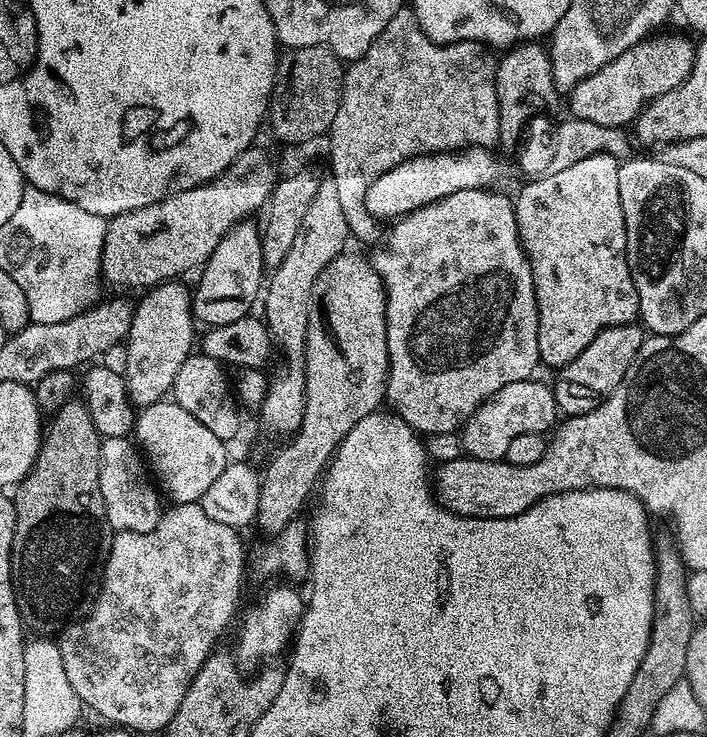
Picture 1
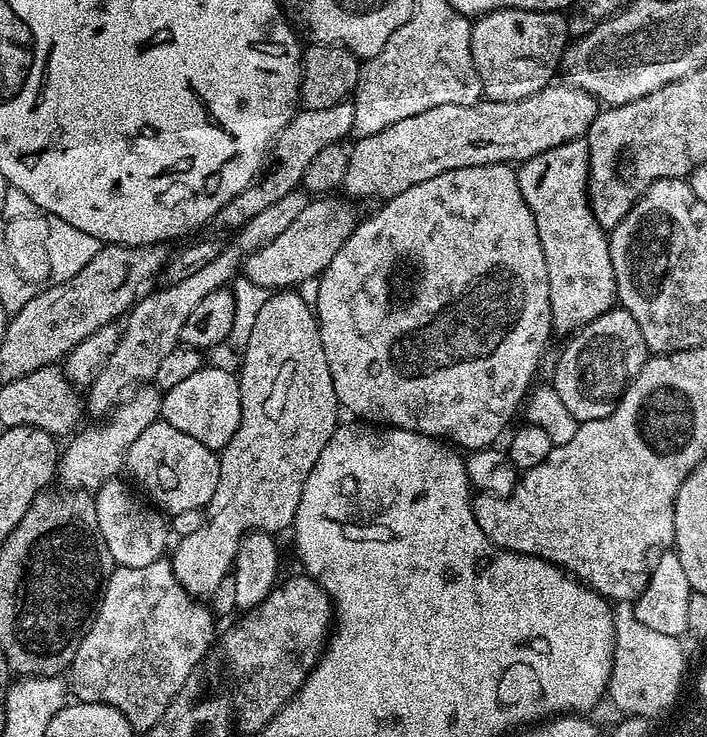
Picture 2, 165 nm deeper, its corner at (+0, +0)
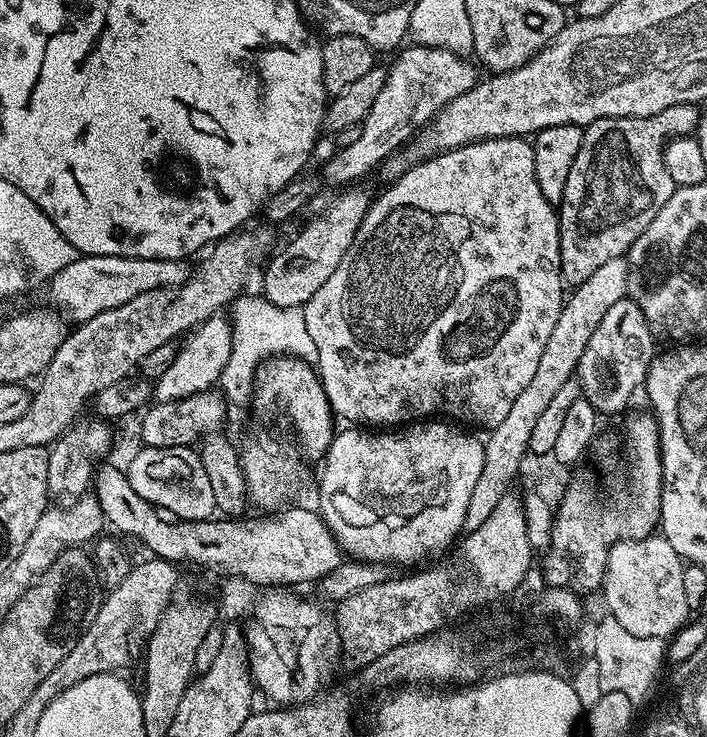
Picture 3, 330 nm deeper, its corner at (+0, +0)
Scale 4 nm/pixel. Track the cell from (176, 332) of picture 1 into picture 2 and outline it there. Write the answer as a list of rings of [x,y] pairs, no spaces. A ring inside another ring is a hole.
[[[140,386],[127,398],[121,400],[107,417],[106,422],[100,422],[97,428],[89,432],[80,430],[67,441],[68,449],[63,449],[58,460],[58,476],[64,479],[69,489],[95,490],[109,478],[121,475],[125,467],[127,452],[132,442],[137,441],[138,436],[152,423],[161,419],[160,402],[162,392],[155,386]]]

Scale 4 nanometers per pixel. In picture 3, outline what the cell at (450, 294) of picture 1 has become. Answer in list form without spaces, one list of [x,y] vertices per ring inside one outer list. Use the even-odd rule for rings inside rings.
[[[499,136],[493,140],[478,140],[470,144],[463,144],[461,148],[449,148],[433,156],[436,156],[433,160],[424,160],[421,164],[414,165],[409,172],[402,173],[377,200],[375,197],[369,203],[368,213],[364,215],[354,234],[354,242],[350,246],[350,250],[346,250],[346,258],[342,258],[342,262],[338,262],[338,270],[334,270],[334,274],[330,274],[330,279],[302,309],[306,318],[306,330],[310,330],[310,338],[314,338],[316,347],[314,367],[320,373],[320,381],[326,390],[326,398],[330,402],[333,413],[339,419],[341,416],[342,419],[348,420],[344,422],[352,426],[408,426],[413,422],[423,422],[429,418],[451,418],[453,421],[463,422],[465,425],[477,424],[478,427],[485,428],[485,430],[491,430],[501,425],[506,419],[506,414],[513,409],[513,403],[517,401],[518,394],[526,389],[534,374],[537,373],[538,362],[541,361],[546,342],[549,341],[554,326],[557,325],[559,312],[565,303],[566,285],[563,276],[560,275],[560,217],[557,209],[544,197],[542,190],[538,190],[538,178],[534,174],[534,150],[531,143],[519,136]]]

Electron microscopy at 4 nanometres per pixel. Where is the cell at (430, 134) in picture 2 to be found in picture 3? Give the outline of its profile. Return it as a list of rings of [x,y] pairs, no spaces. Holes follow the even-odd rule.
[[[348,186],[343,189],[325,207],[322,218],[312,218],[308,225],[273,258],[264,272],[262,295],[274,306],[303,309],[304,305],[318,294],[318,290],[330,279],[330,274],[338,270],[338,262],[346,258],[346,250],[354,242],[354,234],[368,213],[370,196],[360,186]]]

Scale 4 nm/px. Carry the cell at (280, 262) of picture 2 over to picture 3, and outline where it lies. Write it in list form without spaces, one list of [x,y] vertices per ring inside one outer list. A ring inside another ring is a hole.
[[[81,255],[63,267],[49,281],[51,303],[73,321],[83,322],[98,313],[125,305],[131,298],[149,290],[173,288],[188,280],[187,261],[174,259],[140,259],[125,256]]]

